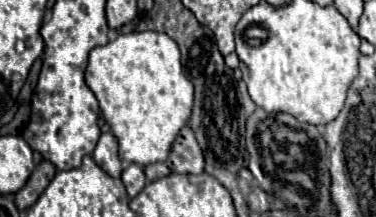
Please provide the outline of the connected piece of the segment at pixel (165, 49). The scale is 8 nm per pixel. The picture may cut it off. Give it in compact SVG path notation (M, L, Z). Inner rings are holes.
M165 32L117 34L105 46L97 46L89 52L85 82L99 100L101 114L111 126L111 132L117 136L121 160L145 166L153 162L163 162L169 156L171 144L189 120L193 106L193 84L183 74L179 46L173 38L169 38Z

